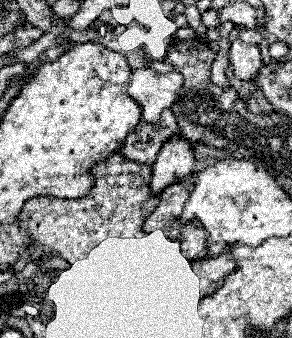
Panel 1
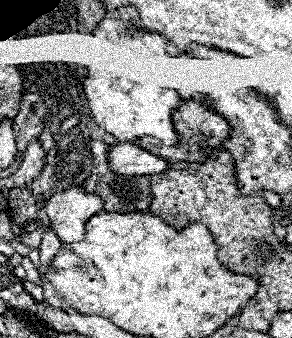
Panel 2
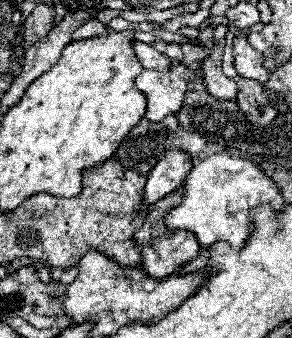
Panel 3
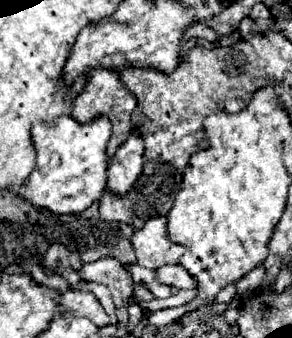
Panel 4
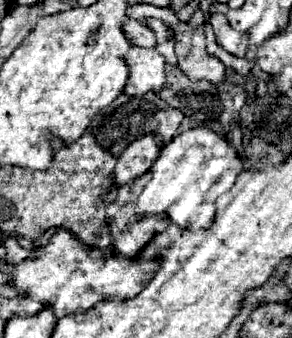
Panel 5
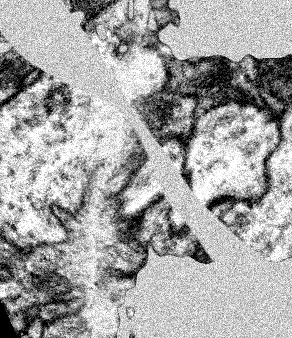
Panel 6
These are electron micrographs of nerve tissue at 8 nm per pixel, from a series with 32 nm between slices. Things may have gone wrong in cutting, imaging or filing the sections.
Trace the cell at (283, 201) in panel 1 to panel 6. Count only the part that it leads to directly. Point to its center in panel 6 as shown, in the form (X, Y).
(226, 153)

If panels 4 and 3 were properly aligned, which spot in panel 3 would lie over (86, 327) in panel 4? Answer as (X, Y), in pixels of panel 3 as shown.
(256, 41)

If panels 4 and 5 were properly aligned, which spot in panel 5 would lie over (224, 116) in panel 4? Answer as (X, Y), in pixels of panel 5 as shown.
(31, 165)

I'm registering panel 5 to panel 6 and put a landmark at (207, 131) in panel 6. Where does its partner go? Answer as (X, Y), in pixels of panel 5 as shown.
(181, 147)

